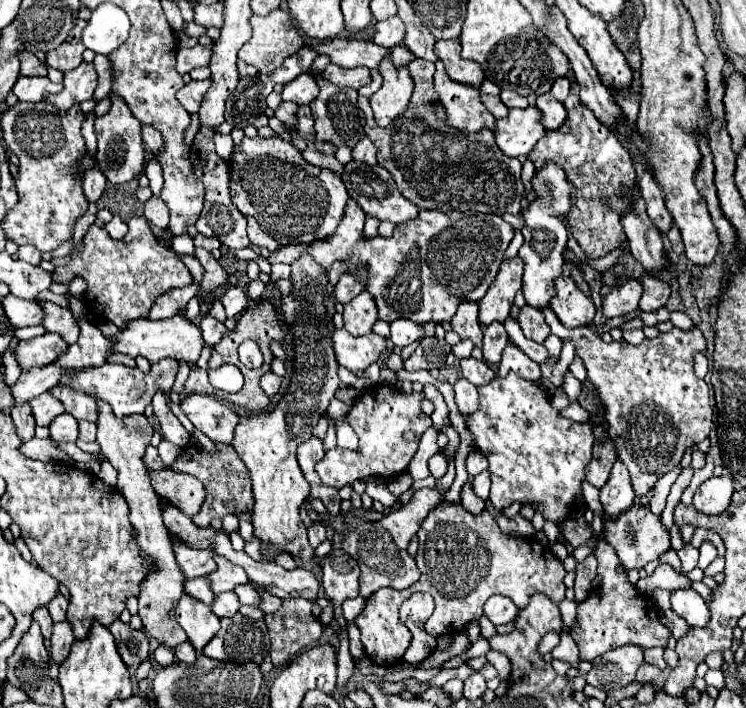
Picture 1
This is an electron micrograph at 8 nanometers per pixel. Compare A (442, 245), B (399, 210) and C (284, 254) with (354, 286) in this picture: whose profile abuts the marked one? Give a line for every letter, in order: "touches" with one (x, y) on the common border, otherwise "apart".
A: touches (357, 269)
B: apart
C: apart

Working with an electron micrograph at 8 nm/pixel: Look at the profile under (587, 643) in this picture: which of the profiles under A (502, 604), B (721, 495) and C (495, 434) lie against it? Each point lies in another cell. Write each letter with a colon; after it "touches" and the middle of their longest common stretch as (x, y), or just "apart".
A: apart
B: apart
C: touches (567, 516)

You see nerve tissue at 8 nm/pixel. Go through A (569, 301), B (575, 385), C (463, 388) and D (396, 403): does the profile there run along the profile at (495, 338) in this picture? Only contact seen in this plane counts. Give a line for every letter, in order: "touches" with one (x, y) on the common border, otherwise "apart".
A: apart
B: apart
C: apart
D: apart

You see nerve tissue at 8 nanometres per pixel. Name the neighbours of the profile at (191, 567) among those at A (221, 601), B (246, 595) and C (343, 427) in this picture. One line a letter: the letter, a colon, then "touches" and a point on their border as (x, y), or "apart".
A: apart
B: apart
C: apart

